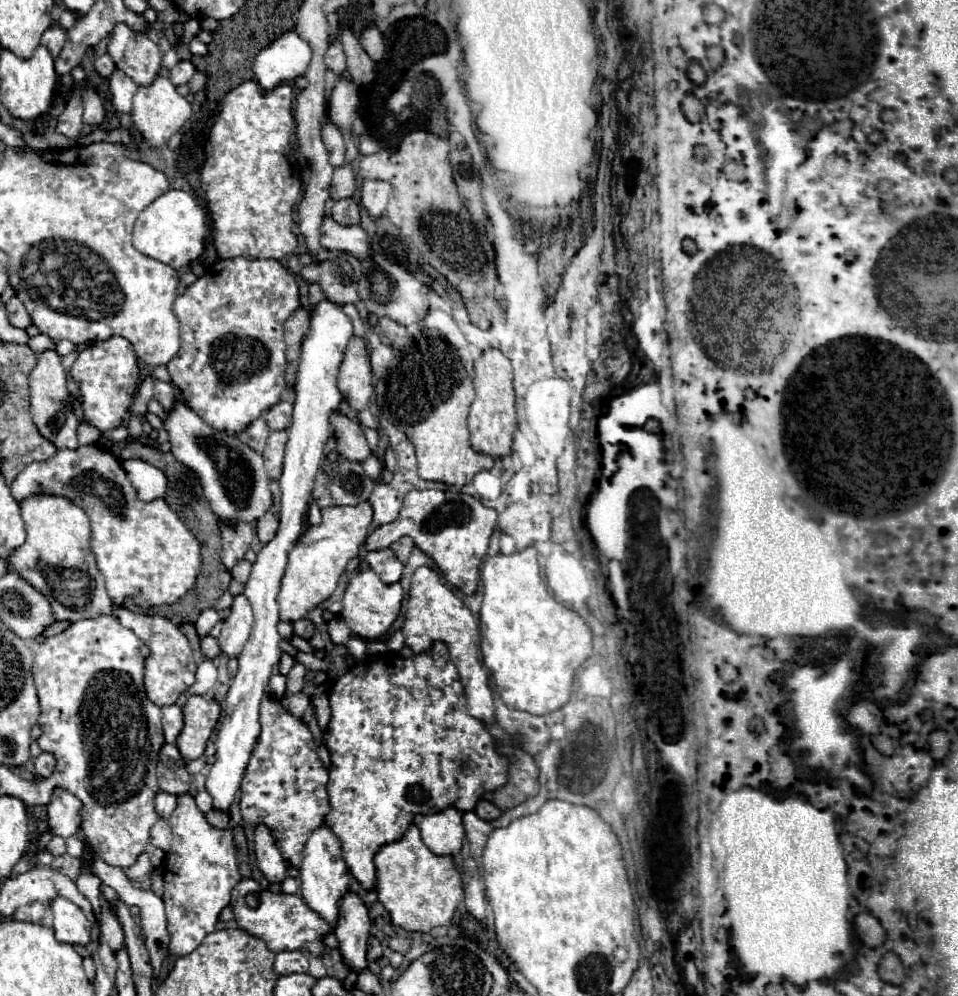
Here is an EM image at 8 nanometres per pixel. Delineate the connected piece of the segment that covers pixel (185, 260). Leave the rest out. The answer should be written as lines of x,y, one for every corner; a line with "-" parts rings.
169,190
139,214
133,232
133,246
141,254
179,270
201,256
208,235
206,218
205,210
195,202
191,193

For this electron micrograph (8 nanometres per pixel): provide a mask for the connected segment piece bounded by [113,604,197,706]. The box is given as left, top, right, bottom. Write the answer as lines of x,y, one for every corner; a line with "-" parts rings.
113,604
113,616
123,626
133,630
137,634
137,638
141,638
141,642
149,648
149,656
145,658
145,692
147,692
147,698
157,706
175,704
179,694
187,692
195,684
197,664
193,660
193,652
191,652
187,636
171,620
167,620
159,614
153,614
153,616
135,614
121,604

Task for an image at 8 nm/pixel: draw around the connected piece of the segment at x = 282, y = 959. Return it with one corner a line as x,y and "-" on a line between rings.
279,952
273,964
273,970
283,976
283,974
293,974
293,972
309,972
309,960
303,956
303,952

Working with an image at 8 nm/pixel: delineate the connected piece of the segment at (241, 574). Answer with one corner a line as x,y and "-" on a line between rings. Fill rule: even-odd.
241,560
241,562
237,562
237,566
233,566
231,574
233,574
233,578
235,578
237,582
245,584
245,582
247,582
247,578
249,578
249,570
251,570
251,562

